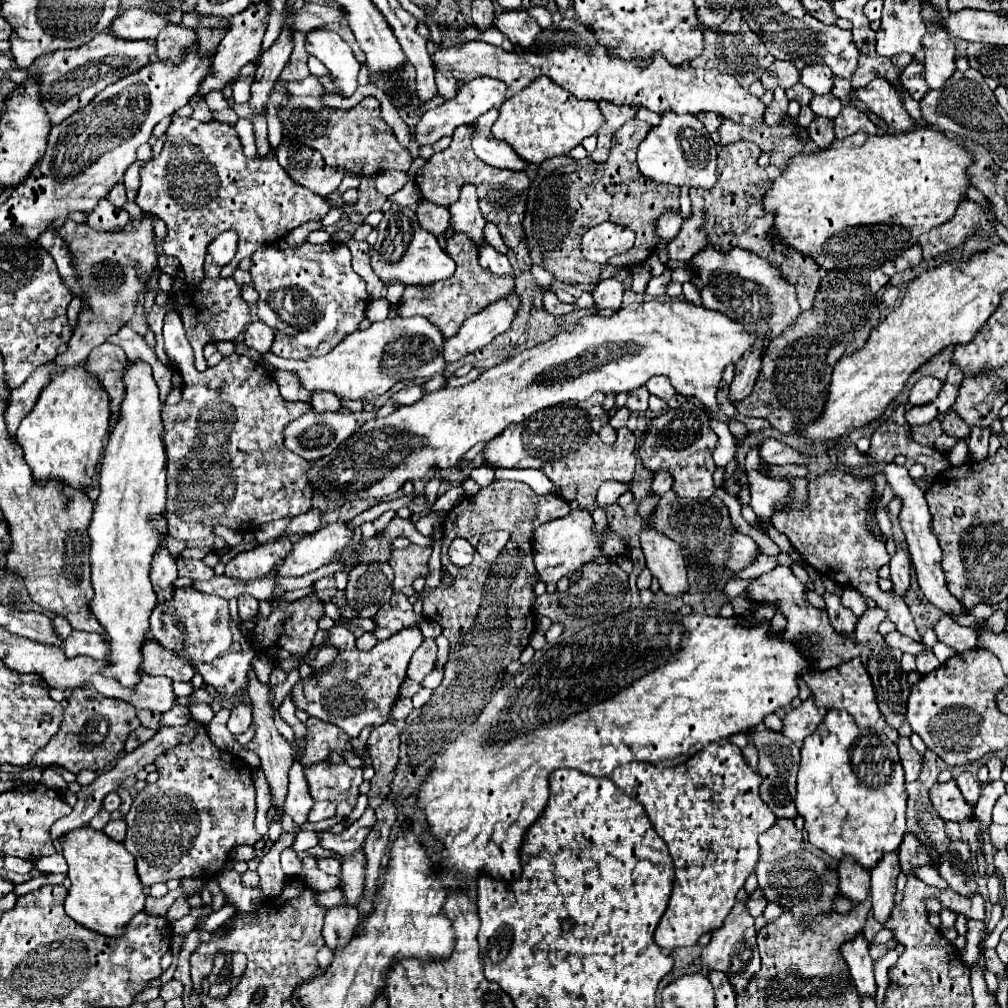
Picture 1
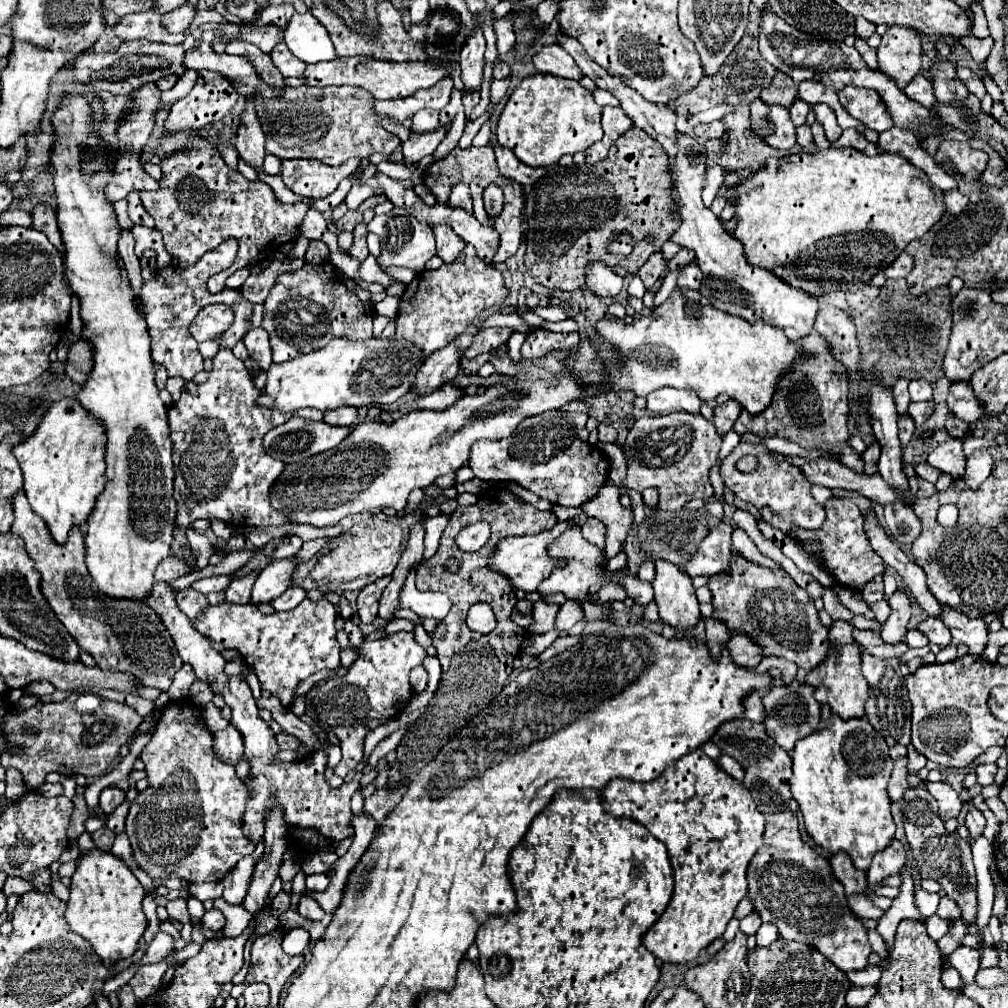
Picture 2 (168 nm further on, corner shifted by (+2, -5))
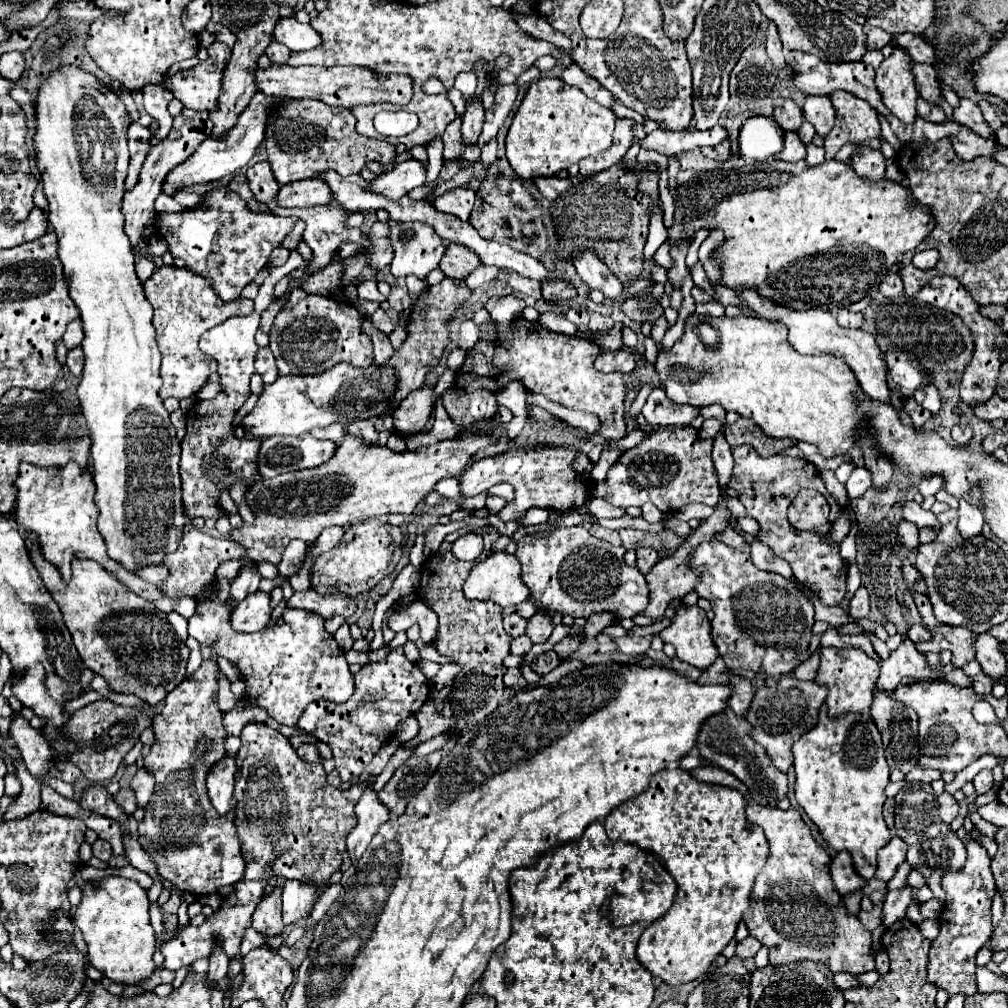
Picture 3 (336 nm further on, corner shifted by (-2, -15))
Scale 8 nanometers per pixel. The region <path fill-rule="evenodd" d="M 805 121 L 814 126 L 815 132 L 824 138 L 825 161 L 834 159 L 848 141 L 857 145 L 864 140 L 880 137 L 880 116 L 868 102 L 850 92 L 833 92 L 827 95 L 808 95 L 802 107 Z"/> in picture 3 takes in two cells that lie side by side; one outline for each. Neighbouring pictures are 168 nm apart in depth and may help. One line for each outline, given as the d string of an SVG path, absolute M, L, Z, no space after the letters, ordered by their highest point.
M833 92L831 104L836 111L836 123L824 138L825 161L834 159L848 141L857 145L880 137L880 116L868 102L850 92Z
M808 95L802 107L805 121L814 126L815 132L825 138L836 123L836 111L830 96Z

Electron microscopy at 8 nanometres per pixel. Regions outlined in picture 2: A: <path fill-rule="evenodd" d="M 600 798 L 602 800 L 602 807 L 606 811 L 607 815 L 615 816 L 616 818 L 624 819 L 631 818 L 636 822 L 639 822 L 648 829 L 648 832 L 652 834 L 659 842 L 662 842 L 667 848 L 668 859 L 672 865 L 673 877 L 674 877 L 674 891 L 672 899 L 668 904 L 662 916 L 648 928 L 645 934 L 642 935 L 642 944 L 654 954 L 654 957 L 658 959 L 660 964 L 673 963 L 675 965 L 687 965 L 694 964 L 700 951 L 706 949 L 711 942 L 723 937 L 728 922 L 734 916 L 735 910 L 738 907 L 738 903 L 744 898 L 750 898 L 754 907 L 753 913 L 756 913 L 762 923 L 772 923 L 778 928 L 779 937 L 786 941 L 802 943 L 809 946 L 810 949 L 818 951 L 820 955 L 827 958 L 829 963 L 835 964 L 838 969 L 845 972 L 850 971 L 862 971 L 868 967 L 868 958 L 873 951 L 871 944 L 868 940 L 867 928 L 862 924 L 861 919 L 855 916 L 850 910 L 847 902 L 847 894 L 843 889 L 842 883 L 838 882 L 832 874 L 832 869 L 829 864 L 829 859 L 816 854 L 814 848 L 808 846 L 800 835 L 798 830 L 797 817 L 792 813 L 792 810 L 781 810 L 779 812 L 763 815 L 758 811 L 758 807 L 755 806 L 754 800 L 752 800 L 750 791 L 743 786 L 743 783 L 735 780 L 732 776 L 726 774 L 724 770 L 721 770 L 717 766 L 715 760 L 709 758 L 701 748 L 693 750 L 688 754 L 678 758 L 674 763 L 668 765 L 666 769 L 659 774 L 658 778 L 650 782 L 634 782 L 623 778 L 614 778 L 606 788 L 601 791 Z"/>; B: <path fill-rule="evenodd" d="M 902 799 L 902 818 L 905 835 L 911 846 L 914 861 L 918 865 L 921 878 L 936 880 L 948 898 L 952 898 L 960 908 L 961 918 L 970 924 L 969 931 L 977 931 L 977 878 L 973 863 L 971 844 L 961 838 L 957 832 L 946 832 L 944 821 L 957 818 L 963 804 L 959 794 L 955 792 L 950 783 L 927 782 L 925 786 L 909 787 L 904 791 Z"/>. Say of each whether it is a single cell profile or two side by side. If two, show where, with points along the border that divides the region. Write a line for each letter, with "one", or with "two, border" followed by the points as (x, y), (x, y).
A: two, border (765, 815), (762, 844), (753, 854), (746, 868), (747, 896)
B: two, border (925, 786), (936, 801), (939, 817), (943, 821)

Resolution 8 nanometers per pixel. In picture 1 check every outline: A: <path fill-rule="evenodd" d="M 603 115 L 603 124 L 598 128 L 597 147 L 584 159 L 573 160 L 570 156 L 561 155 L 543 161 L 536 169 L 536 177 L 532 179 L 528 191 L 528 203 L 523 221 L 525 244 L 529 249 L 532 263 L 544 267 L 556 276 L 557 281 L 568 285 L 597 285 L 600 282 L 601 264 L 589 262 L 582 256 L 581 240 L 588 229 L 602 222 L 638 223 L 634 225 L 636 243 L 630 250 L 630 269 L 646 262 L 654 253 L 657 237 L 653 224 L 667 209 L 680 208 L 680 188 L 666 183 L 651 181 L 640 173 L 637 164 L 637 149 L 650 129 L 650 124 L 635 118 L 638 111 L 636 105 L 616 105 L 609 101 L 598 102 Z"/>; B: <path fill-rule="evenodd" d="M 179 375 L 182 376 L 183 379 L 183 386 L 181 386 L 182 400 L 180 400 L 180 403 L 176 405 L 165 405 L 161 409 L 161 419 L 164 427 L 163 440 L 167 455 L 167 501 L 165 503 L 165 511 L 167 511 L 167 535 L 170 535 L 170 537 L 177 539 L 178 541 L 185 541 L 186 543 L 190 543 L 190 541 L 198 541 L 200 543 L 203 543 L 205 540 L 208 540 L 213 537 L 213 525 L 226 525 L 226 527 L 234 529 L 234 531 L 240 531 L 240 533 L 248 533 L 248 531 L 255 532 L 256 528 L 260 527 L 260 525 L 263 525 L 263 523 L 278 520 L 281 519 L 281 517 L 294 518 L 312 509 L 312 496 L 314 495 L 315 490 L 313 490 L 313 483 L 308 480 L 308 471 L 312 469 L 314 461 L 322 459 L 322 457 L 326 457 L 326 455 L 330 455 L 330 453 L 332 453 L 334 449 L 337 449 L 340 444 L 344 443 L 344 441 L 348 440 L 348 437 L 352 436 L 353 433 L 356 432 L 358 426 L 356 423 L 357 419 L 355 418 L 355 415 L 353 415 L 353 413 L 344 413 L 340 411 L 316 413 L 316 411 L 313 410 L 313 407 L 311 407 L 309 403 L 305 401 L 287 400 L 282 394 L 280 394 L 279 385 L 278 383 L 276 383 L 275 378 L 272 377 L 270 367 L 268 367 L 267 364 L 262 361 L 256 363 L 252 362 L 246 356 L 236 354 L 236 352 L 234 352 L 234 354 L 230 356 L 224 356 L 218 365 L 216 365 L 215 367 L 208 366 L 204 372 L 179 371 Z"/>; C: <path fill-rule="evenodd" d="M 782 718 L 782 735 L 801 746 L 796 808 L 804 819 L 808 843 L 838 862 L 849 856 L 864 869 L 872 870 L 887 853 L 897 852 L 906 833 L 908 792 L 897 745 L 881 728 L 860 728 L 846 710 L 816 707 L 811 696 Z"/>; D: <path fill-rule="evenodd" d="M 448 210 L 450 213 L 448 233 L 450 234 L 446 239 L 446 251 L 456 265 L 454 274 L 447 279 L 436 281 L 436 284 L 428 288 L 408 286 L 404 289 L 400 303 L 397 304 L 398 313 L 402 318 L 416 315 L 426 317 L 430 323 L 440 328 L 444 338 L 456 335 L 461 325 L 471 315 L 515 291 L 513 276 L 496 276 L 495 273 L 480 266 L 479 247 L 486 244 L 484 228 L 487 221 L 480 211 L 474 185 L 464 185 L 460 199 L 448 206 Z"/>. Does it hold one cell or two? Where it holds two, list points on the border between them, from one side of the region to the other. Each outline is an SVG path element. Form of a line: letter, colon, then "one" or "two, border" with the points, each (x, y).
A: two, border (634, 118), (628, 119), (613, 134), (606, 160), (598, 162), (589, 155)
B: two, border (312, 410), (300, 415), (287, 425), (283, 430), (283, 440), (288, 448), (313, 461)
C: two, border (827, 710), (823, 719), (800, 745)
D: two, border (450, 234), (462, 232), (478, 248)

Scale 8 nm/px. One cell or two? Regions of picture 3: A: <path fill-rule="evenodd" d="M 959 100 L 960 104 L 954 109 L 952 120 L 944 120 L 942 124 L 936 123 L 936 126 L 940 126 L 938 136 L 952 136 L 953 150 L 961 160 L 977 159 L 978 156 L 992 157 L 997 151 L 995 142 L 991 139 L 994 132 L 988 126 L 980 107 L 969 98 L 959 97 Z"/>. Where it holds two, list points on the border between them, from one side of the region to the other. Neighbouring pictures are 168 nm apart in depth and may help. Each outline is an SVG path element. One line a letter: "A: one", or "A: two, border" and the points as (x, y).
A: two, border (952, 120), (971, 130), (990, 139)

